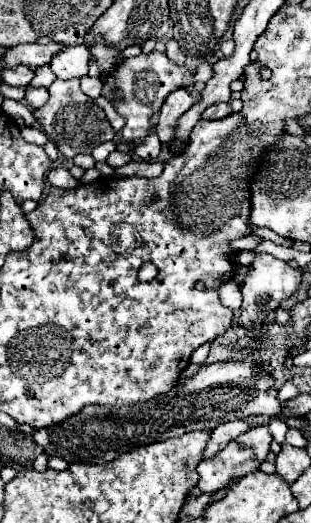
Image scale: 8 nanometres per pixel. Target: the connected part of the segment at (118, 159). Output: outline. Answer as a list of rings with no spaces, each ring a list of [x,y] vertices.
[[[113,150],[113,152],[109,154],[109,158],[107,158],[107,164],[113,166],[113,168],[119,168],[119,166],[131,162],[131,160],[133,160],[131,154],[123,154],[123,152],[119,152],[119,150]]]

